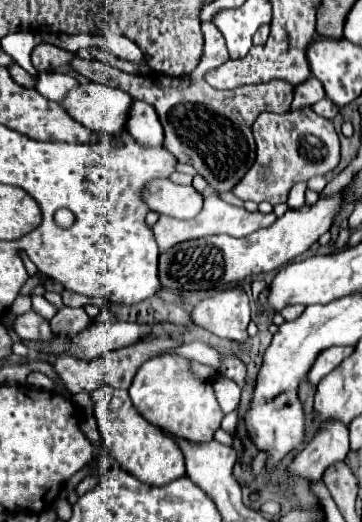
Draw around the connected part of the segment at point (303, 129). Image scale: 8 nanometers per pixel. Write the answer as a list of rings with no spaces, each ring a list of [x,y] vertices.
[[[312,108],[292,110],[288,114],[264,112],[254,122],[252,130],[258,146],[258,156],[244,178],[232,188],[240,200],[252,200],[256,204],[286,202],[290,188],[296,182],[310,180],[312,176],[326,176],[340,162],[340,142],[332,120],[314,114]]]

